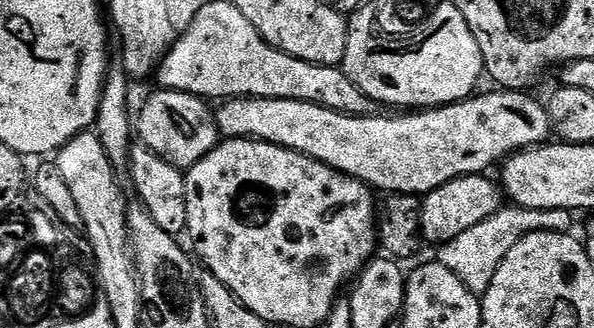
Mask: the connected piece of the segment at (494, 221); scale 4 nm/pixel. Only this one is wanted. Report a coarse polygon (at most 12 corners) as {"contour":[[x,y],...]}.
{"contour":[[507,204],[442,243],[437,260],[481,296],[509,248],[566,234],[570,210]]}

